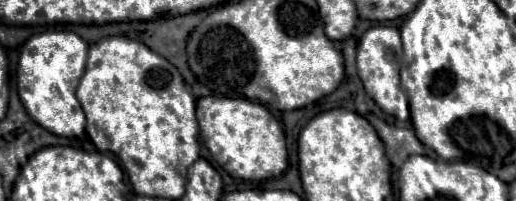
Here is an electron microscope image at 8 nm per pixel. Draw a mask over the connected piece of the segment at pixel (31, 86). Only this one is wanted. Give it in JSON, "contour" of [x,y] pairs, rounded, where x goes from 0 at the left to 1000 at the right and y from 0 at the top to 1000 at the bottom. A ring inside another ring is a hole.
{"contour":[[[89,154],[62,174],[35,303],[35,473],[50,562],[89,652],[116,682],[163,672],[167,582],[147,493],[147,433],[163,373],[171,214],[140,154]]]}

